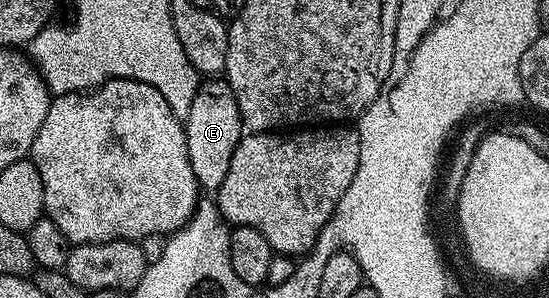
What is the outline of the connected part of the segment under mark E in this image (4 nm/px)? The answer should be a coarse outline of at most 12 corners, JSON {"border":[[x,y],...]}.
{"border":[[222,78],[198,85],[184,117],[199,189],[217,190],[244,135]]}

